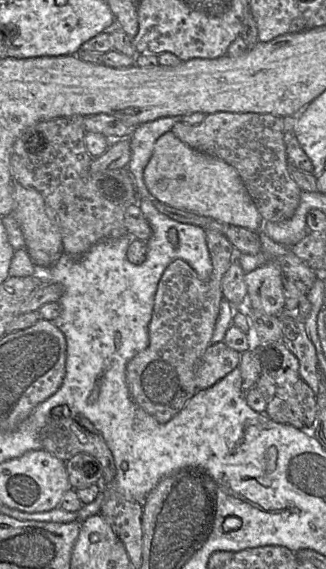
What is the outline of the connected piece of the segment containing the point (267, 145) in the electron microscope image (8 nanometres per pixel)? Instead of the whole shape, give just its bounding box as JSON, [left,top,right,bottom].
[173,112,301,222]

